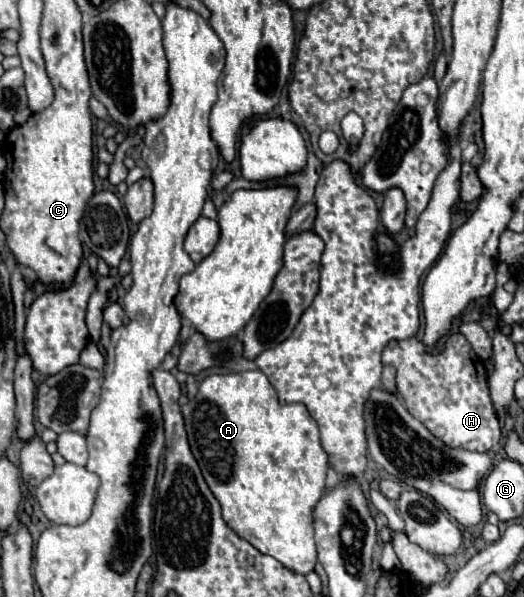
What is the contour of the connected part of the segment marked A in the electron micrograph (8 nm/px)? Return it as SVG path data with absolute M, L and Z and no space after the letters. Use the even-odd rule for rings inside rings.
M253 369L245 373L205 377L197 395L189 399L181 411L185 417L191 451L201 465L209 489L221 503L225 523L243 539L251 541L251 545L255 545L261 553L269 553L285 567L301 575L313 571L317 551L311 529L311 509L325 491L329 457L321 447L319 427L307 407L303 403L279 403L277 391L269 379L259 369Z

